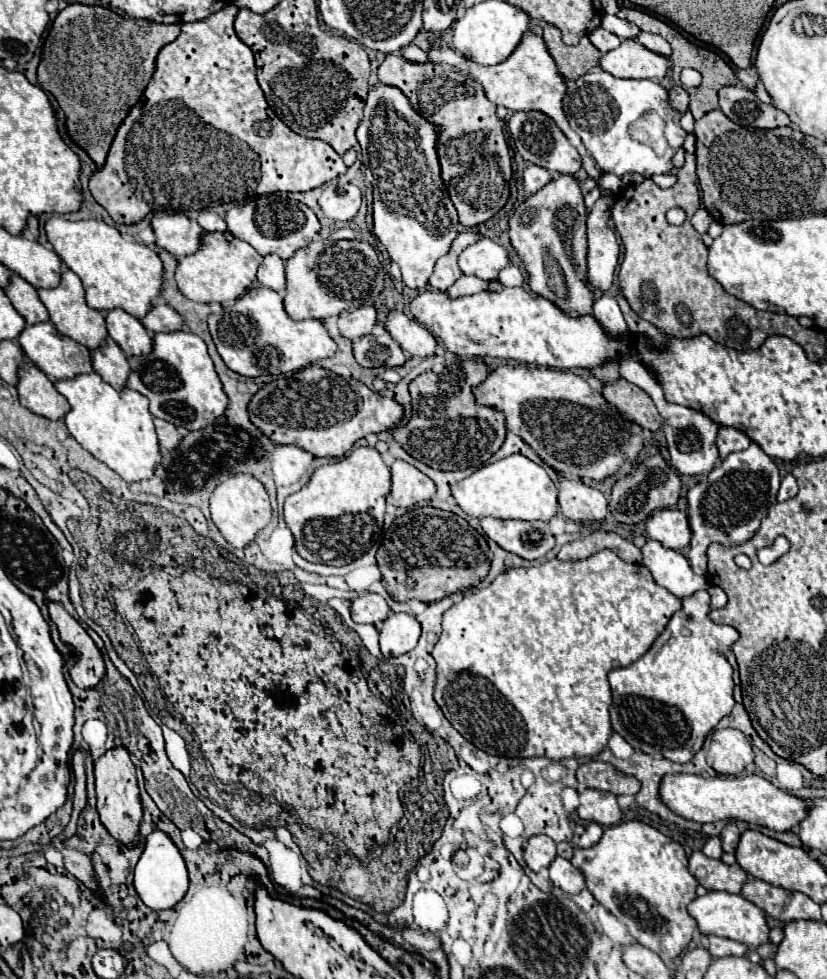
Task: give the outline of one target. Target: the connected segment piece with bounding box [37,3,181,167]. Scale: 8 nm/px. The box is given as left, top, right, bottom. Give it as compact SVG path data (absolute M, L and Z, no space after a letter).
M67 5L53 21L43 41L37 79L61 105L69 135L101 167L121 121L141 99L155 73L155 61L167 43L175 41L181 25L133 19L103 5Z

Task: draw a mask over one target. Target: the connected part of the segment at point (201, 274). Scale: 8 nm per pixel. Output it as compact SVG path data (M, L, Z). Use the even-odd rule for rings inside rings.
M205 233L201 247L197 253L179 259L175 279L183 295L197 303L225 303L239 299L257 279L257 269L263 261L247 241L231 235L231 233Z

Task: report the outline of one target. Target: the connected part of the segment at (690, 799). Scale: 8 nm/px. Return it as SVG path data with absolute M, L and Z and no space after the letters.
M687 773L665 775L659 793L663 795L663 801L667 803L667 807L671 807L671 811L697 823L739 819L749 825L763 825L771 831L791 831L809 813L809 803L805 799L781 791L761 775L747 775L747 777L719 775L713 779L705 779L701 775L687 775Z

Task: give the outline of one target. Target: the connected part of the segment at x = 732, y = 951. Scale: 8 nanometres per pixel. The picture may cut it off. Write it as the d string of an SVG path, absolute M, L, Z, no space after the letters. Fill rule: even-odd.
M707 935L709 939L709 953L713 957L727 957L727 955L747 955L749 947L739 943L739 941L733 941L733 939L725 939L725 937L717 937L717 935Z

